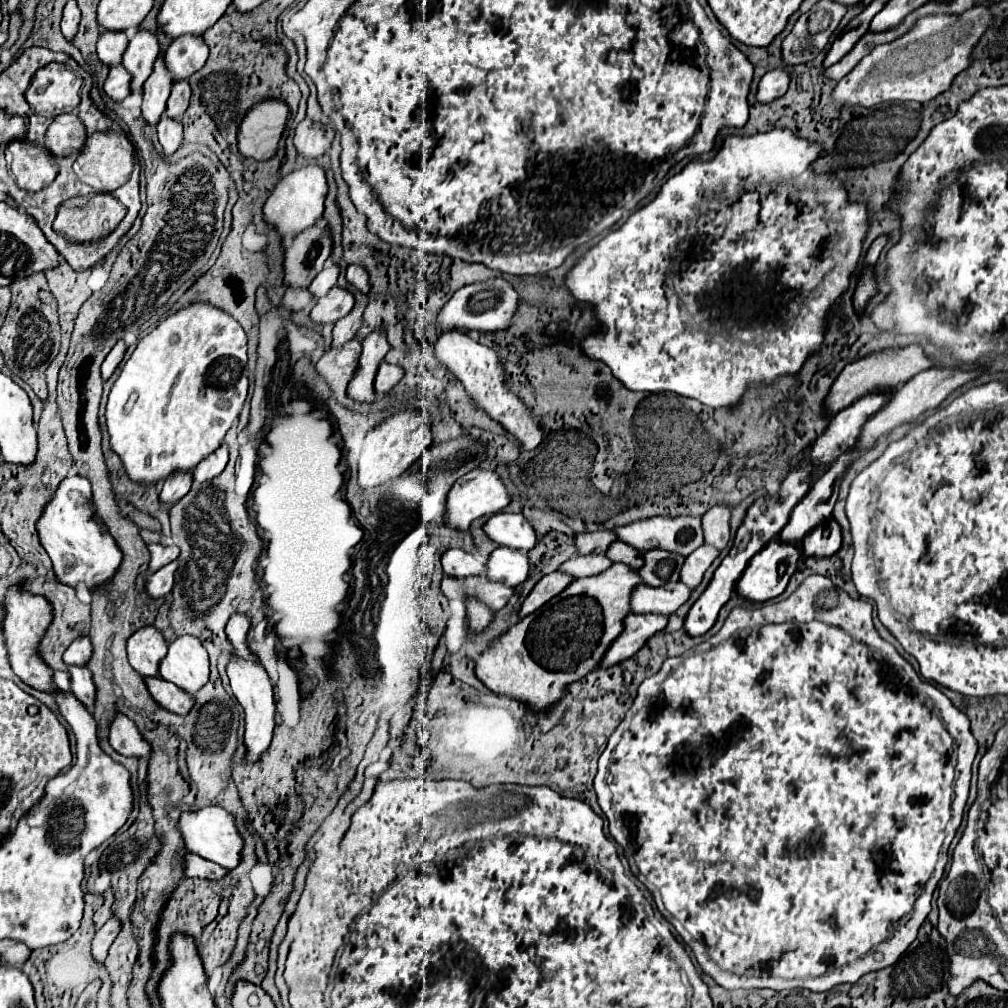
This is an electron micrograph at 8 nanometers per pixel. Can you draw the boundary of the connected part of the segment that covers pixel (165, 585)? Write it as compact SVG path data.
M171 562L167 566L163 566L159 572L147 576L147 592L153 596L153 598L161 598L161 596L167 596L173 586L175 586L175 572L179 568L179 562Z

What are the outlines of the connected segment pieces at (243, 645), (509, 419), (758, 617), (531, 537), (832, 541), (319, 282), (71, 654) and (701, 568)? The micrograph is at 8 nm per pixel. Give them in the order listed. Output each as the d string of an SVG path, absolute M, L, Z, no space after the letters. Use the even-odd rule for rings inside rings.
M233 614L225 626L225 634L233 646L231 660L227 664L227 676L231 680L231 690L237 702L245 710L245 746L247 746L247 760L255 762L261 752L265 752L271 744L273 728L275 728L275 694L273 684L261 666L259 658L251 652L247 644L247 634L251 628L251 618L245 614Z
M451 330L439 336L435 344L435 354L457 354L457 358L445 358L443 364L455 374L455 378L465 386L465 390L471 394L477 406L481 406L493 420L497 420L507 432L511 432L525 450L533 450L541 444L543 440L543 420L535 418L533 412L525 406L525 402L515 396L507 386L505 386L505 368L499 362L499 356L495 350L479 344L477 340L469 338L467 334L459 330Z
M815 574L805 578L803 582L805 588L803 590L797 588L783 602L773 603L770 600L735 607L721 630L695 647L695 652L701 654L687 656L685 660L681 660L679 656L677 668L673 668L673 672L667 672L665 660L656 674L645 679L627 716L609 737L607 746L598 760L597 774L593 782L597 802L601 804L605 816L609 818L611 836L625 850L631 871L651 892L659 912L679 932L683 942L691 946L703 972L709 974L719 986L727 990L807 988L813 992L825 992L831 990L833 986L855 982L855 978L849 976L857 976L859 980L869 972L895 964L905 954L909 944L917 938L919 926L931 911L933 892L944 874L949 846L963 818L963 808L969 796L971 764L975 760L977 752L975 748L979 748L979 744L973 744L973 734L969 730L967 716L955 708L939 687L923 682L917 676L917 672L909 666L909 662L901 658L899 652L889 642L879 638L871 620L873 608L867 600L849 598L847 592L839 590L825 576ZM801 618L812 621L775 624L781 620L801 620ZM871 640L879 640L881 646L879 648L873 646L873 650L869 650L865 644L867 642L873 644Z
M499 512L489 518L489 522L485 524L485 532L497 544L525 552L537 544L535 528L525 520L523 514Z
M835 518L825 520L817 528L813 528L803 544L803 554L805 556L833 556L841 548L841 526L837 524Z
M327 264L317 276L315 280L311 282L309 290L319 298L319 296L325 296L325 292L329 292L329 288L333 288L337 284L337 278L339 278L339 266L337 264Z
M85 636L85 638L75 640L75 642L67 648L67 652L63 654L63 660L65 660L67 666L85 666L85 664L89 662L91 654L93 654L91 642L89 642L89 638Z
M703 544L695 552L691 552L681 568L681 582L689 584L689 588L697 588L699 582L703 580L705 570L711 566L711 562L719 556L717 548Z

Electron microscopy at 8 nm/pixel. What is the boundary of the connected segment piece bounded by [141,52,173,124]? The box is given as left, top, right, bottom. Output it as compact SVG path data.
M159 52L155 66L153 66L153 74L143 84L143 106L141 106L141 110L143 110L143 118L149 124L157 124L157 120L165 112L165 102L169 98L171 84L173 84L173 78L165 66L165 56L163 56L163 52Z

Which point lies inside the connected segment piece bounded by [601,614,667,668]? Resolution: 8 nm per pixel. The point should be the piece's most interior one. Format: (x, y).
(639, 628)

